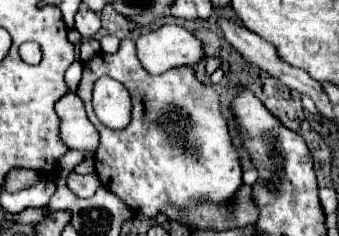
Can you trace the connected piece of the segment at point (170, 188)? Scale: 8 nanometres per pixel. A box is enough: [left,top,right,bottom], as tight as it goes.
[78,38,242,218]

